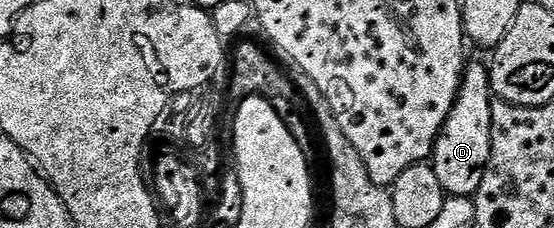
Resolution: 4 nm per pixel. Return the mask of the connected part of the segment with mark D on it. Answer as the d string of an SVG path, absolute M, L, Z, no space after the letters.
M470 62L465 68L465 74L461 76L461 88L455 97L455 105L443 125L441 136L437 138L431 160L435 177L439 177L439 185L443 185L446 196L472 197L477 194L479 185L483 181L483 173L487 169L487 161L491 157L491 105L493 101L488 66L484 62L482 64Z

